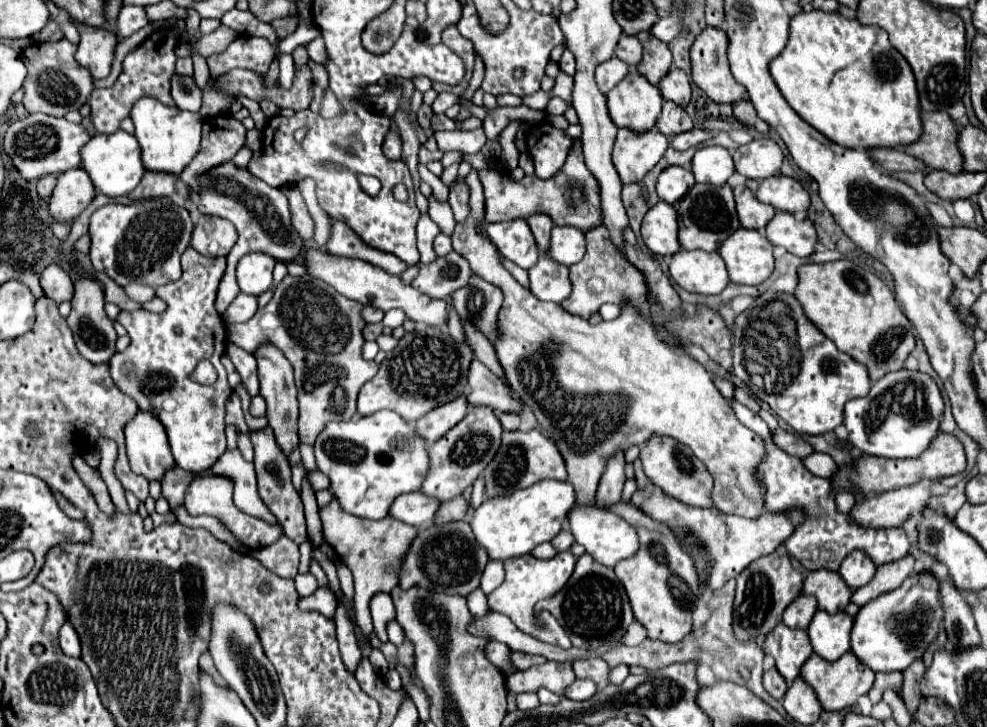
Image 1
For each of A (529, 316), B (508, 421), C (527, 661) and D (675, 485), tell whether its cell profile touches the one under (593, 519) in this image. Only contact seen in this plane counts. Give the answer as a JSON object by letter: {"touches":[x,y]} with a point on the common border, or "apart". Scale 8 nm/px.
{"A":{"touches":[584,505]},"B":"apart","C":"apart","D":"apart"}

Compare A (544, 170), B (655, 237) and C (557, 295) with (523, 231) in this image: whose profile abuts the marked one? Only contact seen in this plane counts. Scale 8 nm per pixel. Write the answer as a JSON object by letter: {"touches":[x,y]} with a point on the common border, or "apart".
{"A":"apart","B":"apart","C":{"touches":[535,264]}}

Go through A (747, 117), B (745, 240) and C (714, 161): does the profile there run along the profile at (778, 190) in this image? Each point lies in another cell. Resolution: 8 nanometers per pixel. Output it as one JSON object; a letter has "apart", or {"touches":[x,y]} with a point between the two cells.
{"A":"apart","B":"apart","C":"apart"}

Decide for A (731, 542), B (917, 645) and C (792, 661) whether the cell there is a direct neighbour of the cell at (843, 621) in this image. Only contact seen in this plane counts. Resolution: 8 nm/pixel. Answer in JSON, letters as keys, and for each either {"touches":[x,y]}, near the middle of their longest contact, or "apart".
{"A":"apart","B":{"touches":[850,634]},"C":{"touches":[809,641]}}

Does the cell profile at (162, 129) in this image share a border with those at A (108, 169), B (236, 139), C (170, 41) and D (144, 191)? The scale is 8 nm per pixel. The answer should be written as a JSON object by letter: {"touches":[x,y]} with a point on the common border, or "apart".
{"A":{"touches":[140,152]},"B":{"touches":[196,151]},"C":{"touches":[151,97]},"D":{"touches":[161,172]}}

